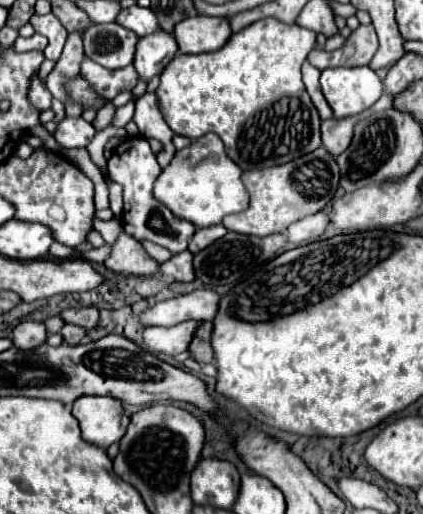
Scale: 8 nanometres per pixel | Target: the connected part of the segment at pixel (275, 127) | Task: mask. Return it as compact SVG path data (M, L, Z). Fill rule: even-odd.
M264 18L234 32L218 52L178 54L162 72L156 90L162 116L174 134L186 138L196 140L208 132L218 134L226 146L226 154L242 170L280 166L302 154L314 152L322 144L320 116L304 90L300 74L300 66L314 46L316 34L312 30L298 24L284 24L276 18Z

